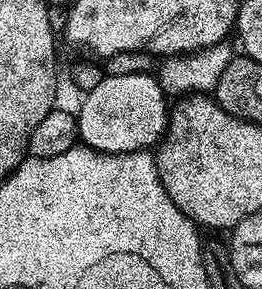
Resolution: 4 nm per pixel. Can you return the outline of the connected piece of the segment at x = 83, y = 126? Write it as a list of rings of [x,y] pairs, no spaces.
[[[155,73],[112,74],[109,78],[104,76],[83,96],[85,96],[84,103],[81,104],[80,110],[78,109],[80,123],[78,138],[89,150],[98,154],[133,154],[136,150],[147,151],[149,148],[155,147],[166,134],[170,102],[160,87]]]

